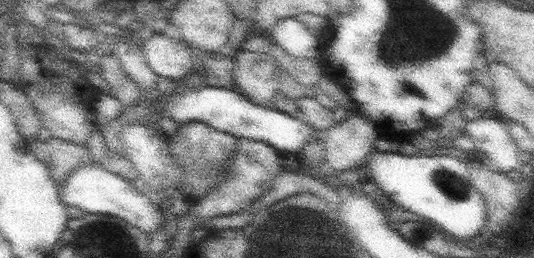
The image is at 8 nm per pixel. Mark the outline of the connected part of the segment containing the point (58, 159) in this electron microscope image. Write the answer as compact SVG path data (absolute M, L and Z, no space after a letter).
M38 136L38 138L32 138L32 142L28 142L28 148L34 152L34 156L40 162L46 164L46 168L50 168L58 192L62 188L62 182L76 168L82 168L82 164L96 164L92 160L92 154L84 150L82 144L70 144L66 140Z

